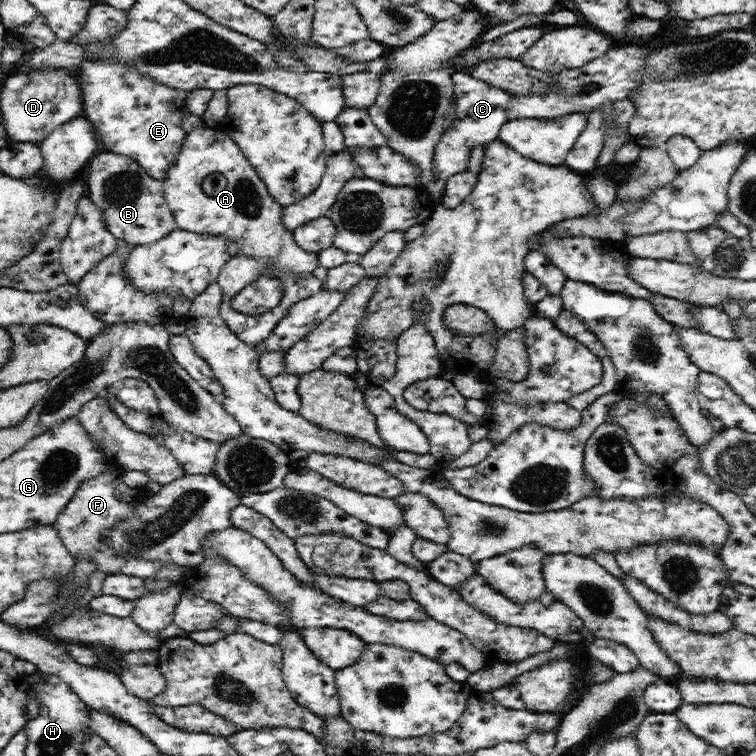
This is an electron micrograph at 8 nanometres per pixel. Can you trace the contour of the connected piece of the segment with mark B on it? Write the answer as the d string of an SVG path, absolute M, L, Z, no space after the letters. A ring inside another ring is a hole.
M101 150L88 163L90 197L104 211L108 229L118 240L152 246L179 227L164 197L163 179L150 176L138 161L128 155Z

